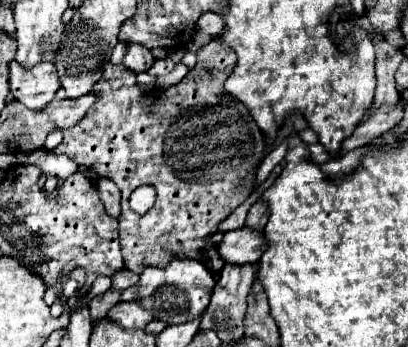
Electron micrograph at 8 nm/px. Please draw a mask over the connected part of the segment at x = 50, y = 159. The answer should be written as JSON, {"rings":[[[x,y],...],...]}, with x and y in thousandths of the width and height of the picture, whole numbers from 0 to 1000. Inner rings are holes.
{"rings":[[[88,432],[74,444],[39,444],[44,473],[83,473],[93,484],[103,484],[103,496],[113,501],[113,524],[108,545],[127,553],[140,542],[142,513],[167,513],[172,501],[191,496],[191,473],[181,461],[172,461],[167,450],[142,450],[132,438],[118,432]]]}

